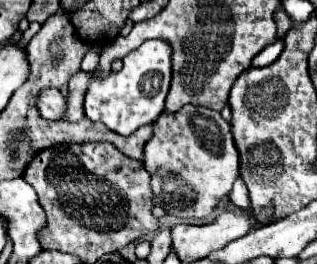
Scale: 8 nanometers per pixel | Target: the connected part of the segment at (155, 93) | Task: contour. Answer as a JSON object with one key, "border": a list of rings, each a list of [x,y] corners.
{"border":[[[146,40],[136,50],[124,56],[120,72],[110,72],[104,78],[96,78],[99,52],[90,50],[82,60],[82,72],[90,76],[90,86],[84,94],[84,114],[92,122],[102,122],[116,134],[128,136],[144,124],[152,124],[164,110],[164,100],[170,86],[170,46],[164,40]]]}

